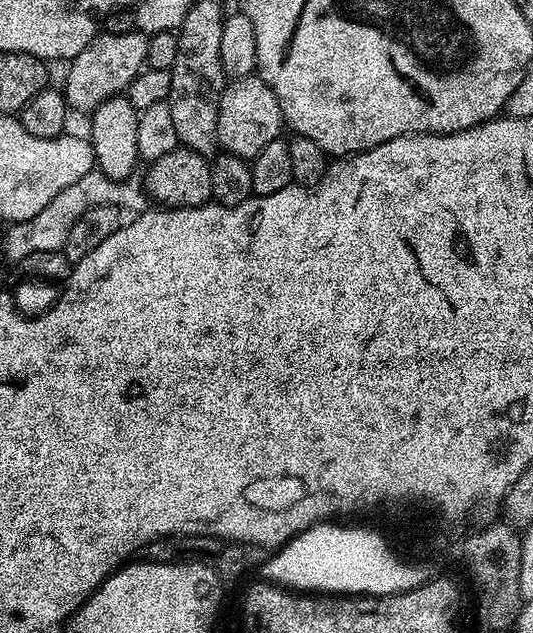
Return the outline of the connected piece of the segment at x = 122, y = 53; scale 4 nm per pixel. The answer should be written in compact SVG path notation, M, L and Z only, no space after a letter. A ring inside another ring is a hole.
M138 30L126 35L98 34L83 49L83 53L76 55L68 64L69 72L65 75L63 86L66 103L70 108L82 107L85 113L89 113L103 101L122 94L146 66L148 44L148 38Z

